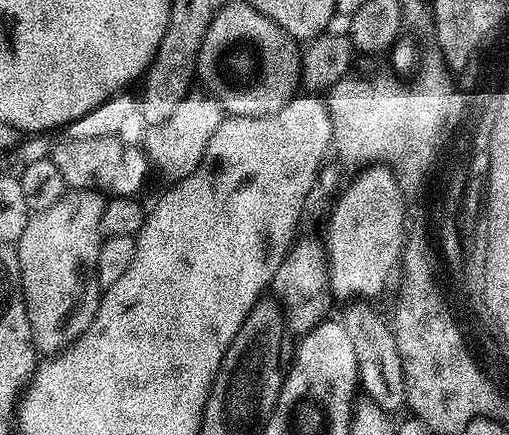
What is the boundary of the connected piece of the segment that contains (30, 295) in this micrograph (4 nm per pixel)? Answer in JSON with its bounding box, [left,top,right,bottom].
[17,189,105,357]

